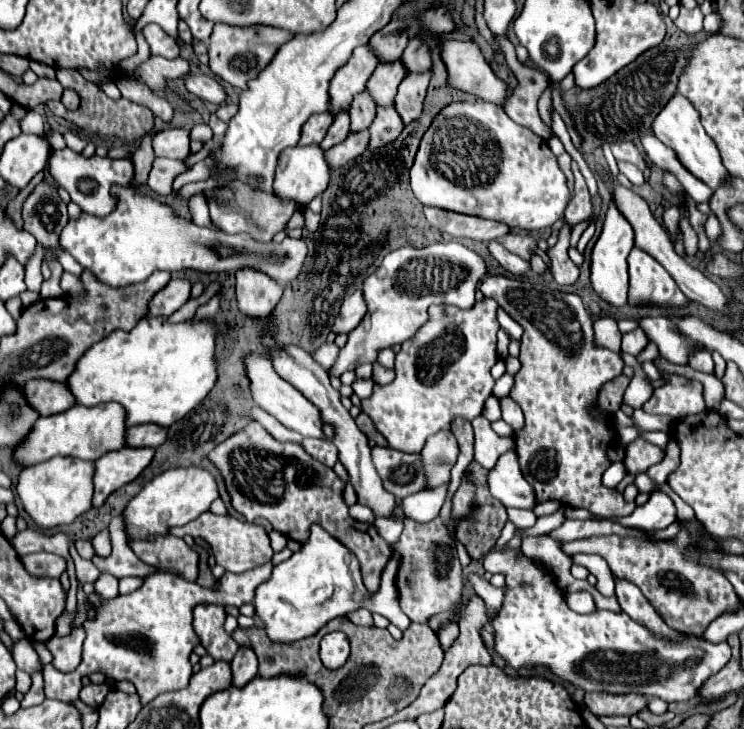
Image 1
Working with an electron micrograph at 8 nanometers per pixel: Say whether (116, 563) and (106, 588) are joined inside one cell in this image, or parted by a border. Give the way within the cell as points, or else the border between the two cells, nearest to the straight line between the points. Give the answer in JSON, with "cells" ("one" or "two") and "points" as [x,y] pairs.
{"cells":"two","points":[[101,573],[110,574],[111,576],[114,576],[118,579]]}

